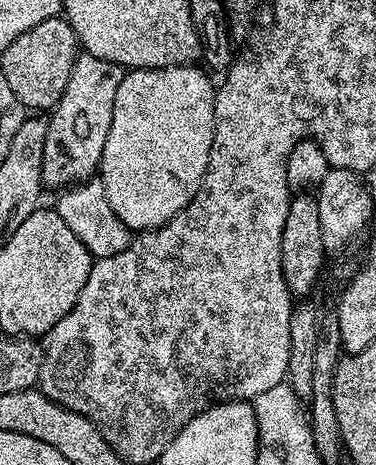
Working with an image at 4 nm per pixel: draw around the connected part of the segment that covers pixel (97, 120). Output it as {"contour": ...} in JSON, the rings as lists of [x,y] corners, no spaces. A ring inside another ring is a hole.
{"contour":[[[82,54],[75,60],[68,86],[64,86],[60,102],[48,116],[48,138],[44,138],[42,163],[42,182],[47,189],[65,189],[91,179],[99,171],[104,142],[108,142],[108,130],[112,126],[116,90],[123,75],[124,69],[119,64],[104,62],[104,58]]]}

